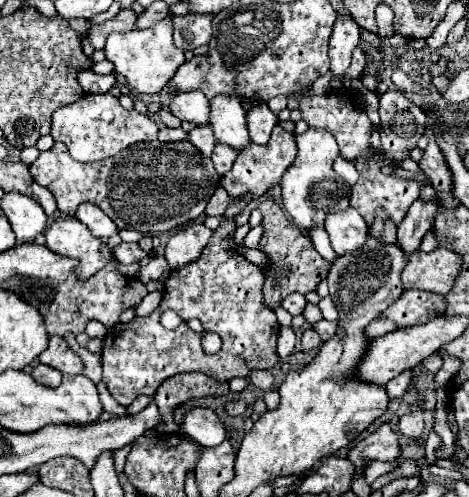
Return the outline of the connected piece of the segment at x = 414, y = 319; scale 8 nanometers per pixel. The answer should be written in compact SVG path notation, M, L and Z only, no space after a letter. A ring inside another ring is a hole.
M404 290L400 300L390 304L388 310L380 314L380 320L388 318L398 328L416 326L416 324L424 324L432 318L442 316L446 310L444 304L446 304L444 296L422 292L422 290Z

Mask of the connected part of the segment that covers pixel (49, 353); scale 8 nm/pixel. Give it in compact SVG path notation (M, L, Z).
M50 336L48 348L38 356L38 360L46 366L60 370L62 374L80 374L84 368L78 354L68 348L62 336Z

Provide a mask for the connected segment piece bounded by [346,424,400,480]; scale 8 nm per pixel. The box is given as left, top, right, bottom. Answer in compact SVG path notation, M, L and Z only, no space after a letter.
M382 424L368 438L364 438L356 446L352 446L348 450L346 458L356 466L354 480L358 480L362 476L366 460L396 460L398 456L400 456L398 434L388 424Z

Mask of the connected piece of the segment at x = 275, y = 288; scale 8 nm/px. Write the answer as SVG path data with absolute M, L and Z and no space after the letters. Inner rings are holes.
M264 200L258 210L262 212L261 225L264 226L264 234L260 240L258 250L262 250L268 258L270 258L270 266L264 266L264 288L262 288L262 296L264 296L264 304L268 304L268 308L276 310L282 300L292 294L292 292L312 292L316 290L316 286L320 284L320 280L324 280L328 276L330 264L316 252L312 240L300 230L296 228L288 216L284 214L282 206L276 200Z

